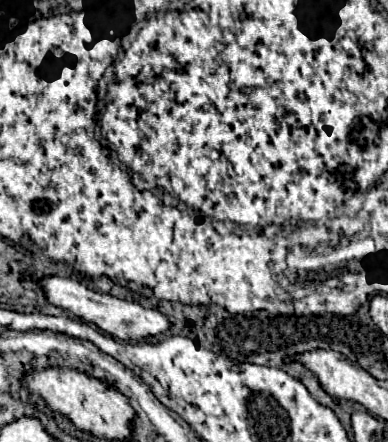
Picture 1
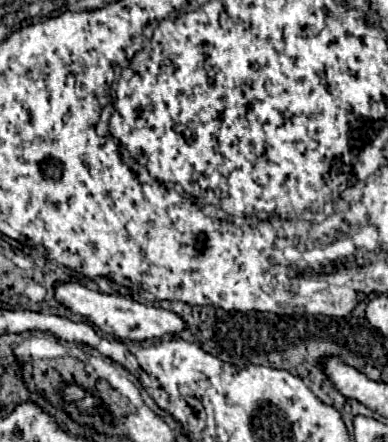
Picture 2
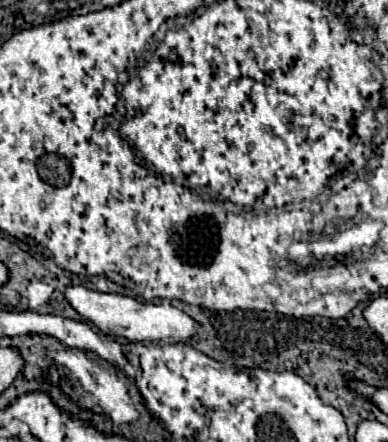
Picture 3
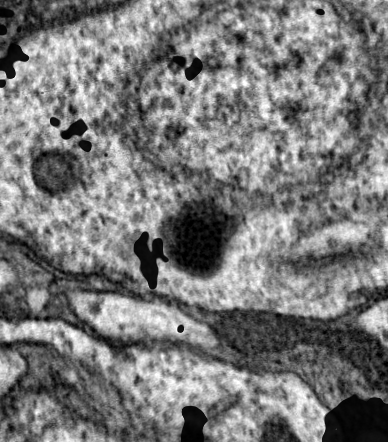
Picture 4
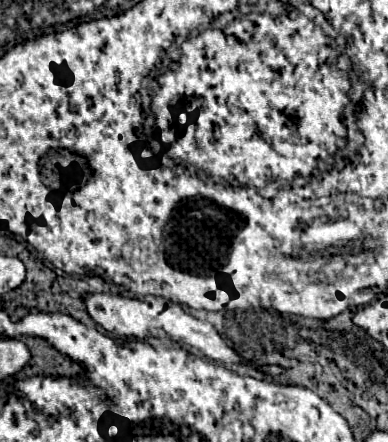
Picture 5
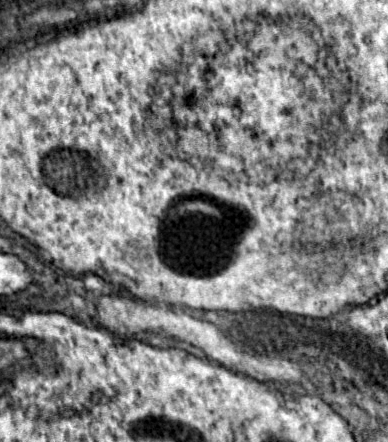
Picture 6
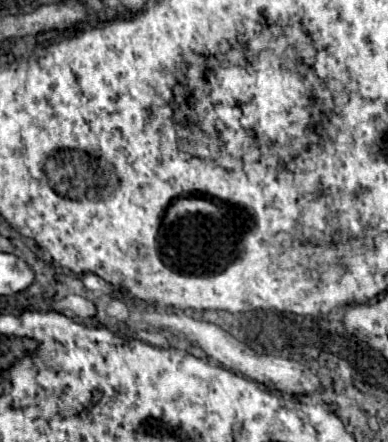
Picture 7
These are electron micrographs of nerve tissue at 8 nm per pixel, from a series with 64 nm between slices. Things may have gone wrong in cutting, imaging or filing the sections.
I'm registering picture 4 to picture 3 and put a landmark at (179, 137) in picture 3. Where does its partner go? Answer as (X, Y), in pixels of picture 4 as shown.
(180, 136)

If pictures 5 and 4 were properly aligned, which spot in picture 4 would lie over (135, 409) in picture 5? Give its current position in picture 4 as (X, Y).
(129, 417)

